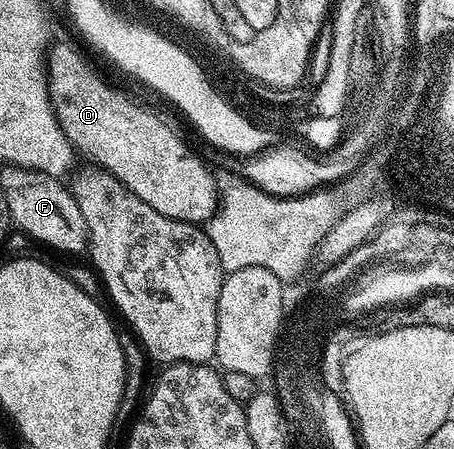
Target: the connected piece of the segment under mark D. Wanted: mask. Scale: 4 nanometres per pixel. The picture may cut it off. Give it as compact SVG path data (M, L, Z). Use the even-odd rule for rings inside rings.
M54 46L45 54L47 91L51 97L51 107L55 109L57 120L72 147L82 157L84 154L85 157L92 158L96 167L107 170L121 180L139 199L165 217L196 224L210 221L218 206L219 187L215 184L214 173L202 159L197 154L195 157L194 152L157 115L130 102L121 91L106 86L81 59L71 58L75 54L73 47Z

